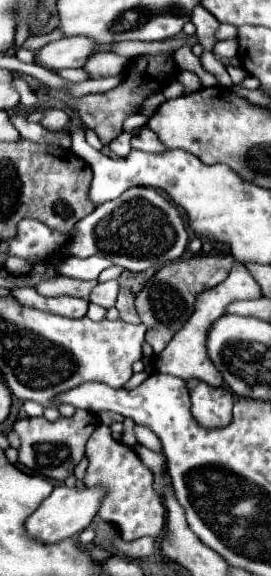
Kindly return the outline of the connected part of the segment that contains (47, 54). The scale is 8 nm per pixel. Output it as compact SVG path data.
M63 37L35 51L35 63L55 71L83 67L83 63L87 61L87 57L93 53L95 47L97 45L85 41L85 37Z

